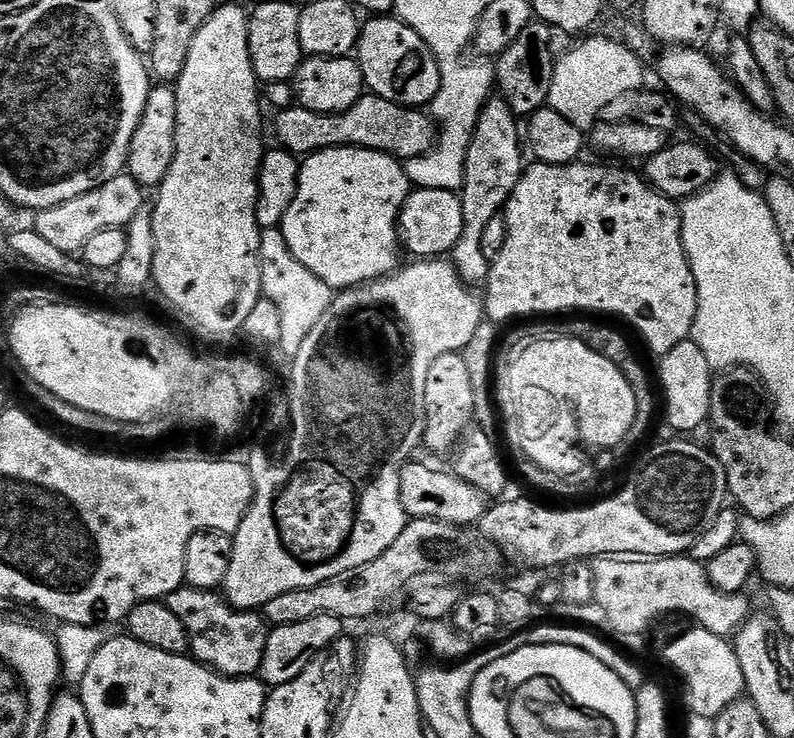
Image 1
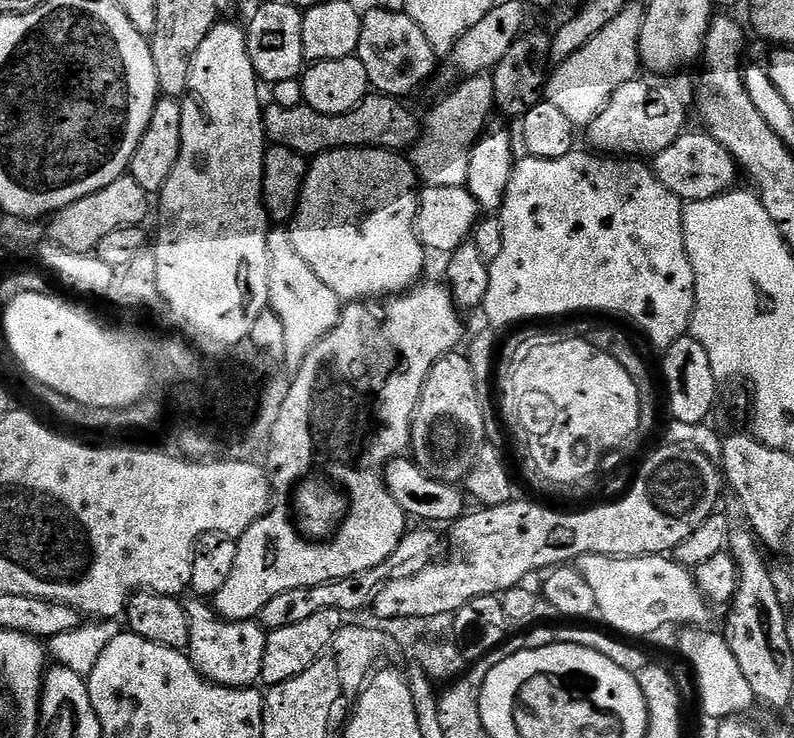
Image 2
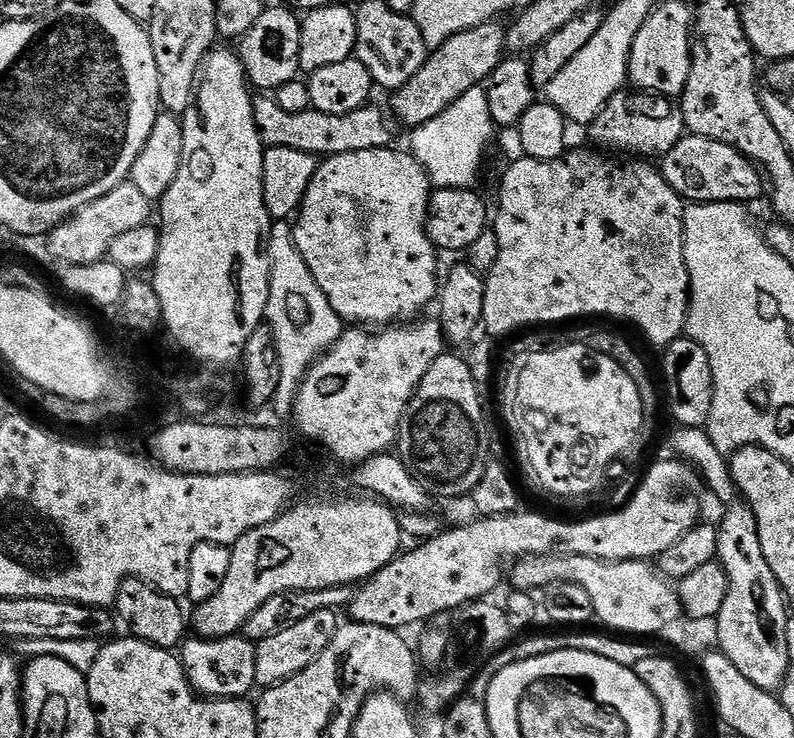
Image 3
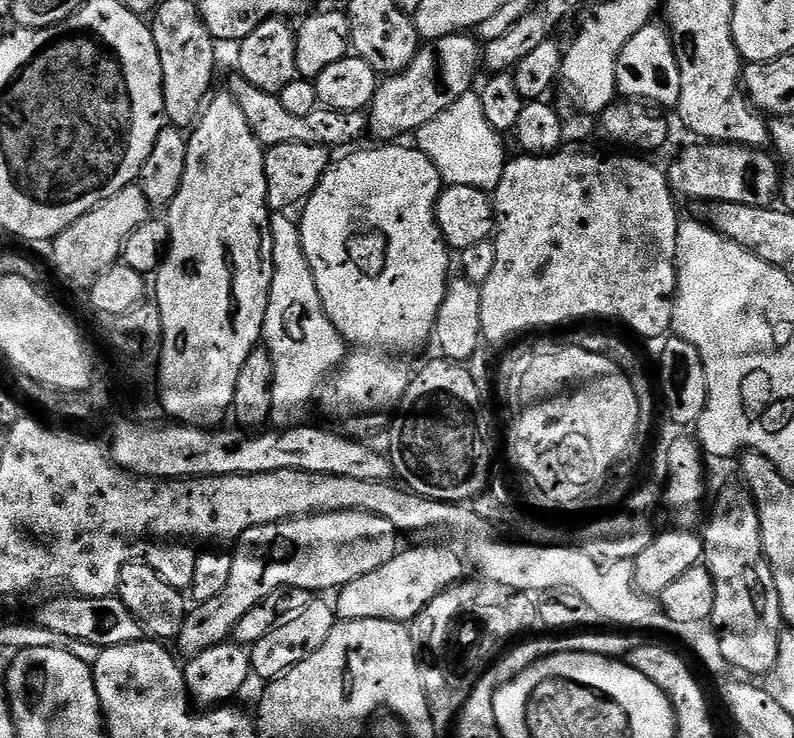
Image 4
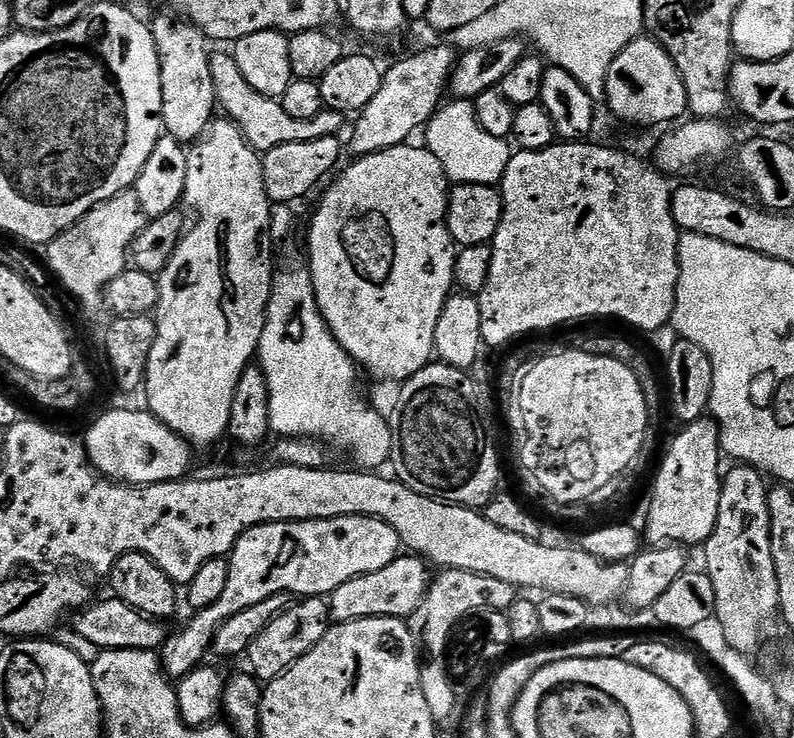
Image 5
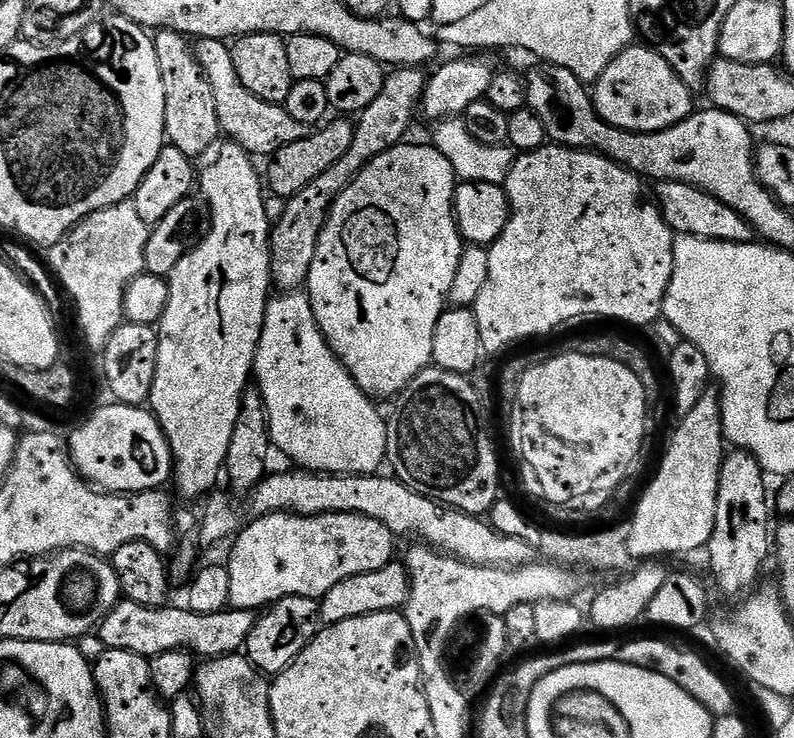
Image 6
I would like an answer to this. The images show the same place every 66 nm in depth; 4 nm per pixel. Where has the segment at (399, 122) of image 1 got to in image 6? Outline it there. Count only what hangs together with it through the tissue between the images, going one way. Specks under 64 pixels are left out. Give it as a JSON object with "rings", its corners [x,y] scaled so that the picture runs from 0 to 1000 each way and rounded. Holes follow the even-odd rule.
{"rings":[[[270,51],[247,54],[244,69],[247,72],[247,83],[254,89],[254,95],[272,129],[272,148],[275,149],[278,180],[291,194],[305,198],[305,203],[310,203],[312,210],[319,214],[326,214],[326,211],[341,214],[355,198],[360,198],[365,192],[375,192],[384,184],[385,171],[380,165],[374,165],[373,161],[365,160],[365,154],[359,146],[351,141],[330,138],[330,133],[324,133],[321,127],[315,127],[315,122],[310,122],[310,117],[305,117],[305,106],[300,106],[300,95],[295,95],[292,66],[283,56],[271,54]]]}

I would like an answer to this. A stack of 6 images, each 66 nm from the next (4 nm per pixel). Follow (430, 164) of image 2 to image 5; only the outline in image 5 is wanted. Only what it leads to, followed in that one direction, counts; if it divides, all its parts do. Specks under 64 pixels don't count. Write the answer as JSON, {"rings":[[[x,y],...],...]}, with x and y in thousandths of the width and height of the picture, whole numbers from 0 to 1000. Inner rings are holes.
{"rings":[[[565,134],[549,153],[544,156],[537,172],[533,175],[531,186],[533,199],[542,203],[542,209],[547,209],[547,214],[552,214],[552,220],[557,220],[557,230],[562,230],[565,245],[571,251],[576,249],[617,249],[628,251],[631,241],[637,236],[637,225],[640,224],[640,211],[620,211],[620,201],[622,191],[617,187],[617,182],[612,182],[612,176],[607,176],[607,171],[602,171],[602,157],[599,154],[599,142],[593,136]]]}

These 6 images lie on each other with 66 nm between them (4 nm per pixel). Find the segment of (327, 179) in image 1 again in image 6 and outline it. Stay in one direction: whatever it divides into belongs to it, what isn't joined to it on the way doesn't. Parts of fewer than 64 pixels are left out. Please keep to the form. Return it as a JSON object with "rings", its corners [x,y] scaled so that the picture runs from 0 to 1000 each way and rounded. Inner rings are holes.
{"rings":[[[505,192],[497,201],[486,203],[480,211],[471,214],[451,237],[443,241],[443,245],[431,257],[428,267],[419,274],[406,317],[401,322],[401,339],[395,339],[395,355],[390,360],[385,386],[388,408],[395,420],[395,431],[406,447],[416,474],[436,496],[438,505],[447,512],[450,523],[462,537],[470,538],[475,543],[484,542],[487,537],[503,538],[509,526],[516,523],[520,512],[544,493],[547,442],[552,442],[552,431],[562,420],[567,386],[572,383],[572,371],[577,371],[577,358],[582,355],[582,344],[587,335],[587,327],[579,321],[574,286],[572,285],[572,268],[577,248],[572,225],[567,225],[565,217],[543,194],[514,194]]]}

